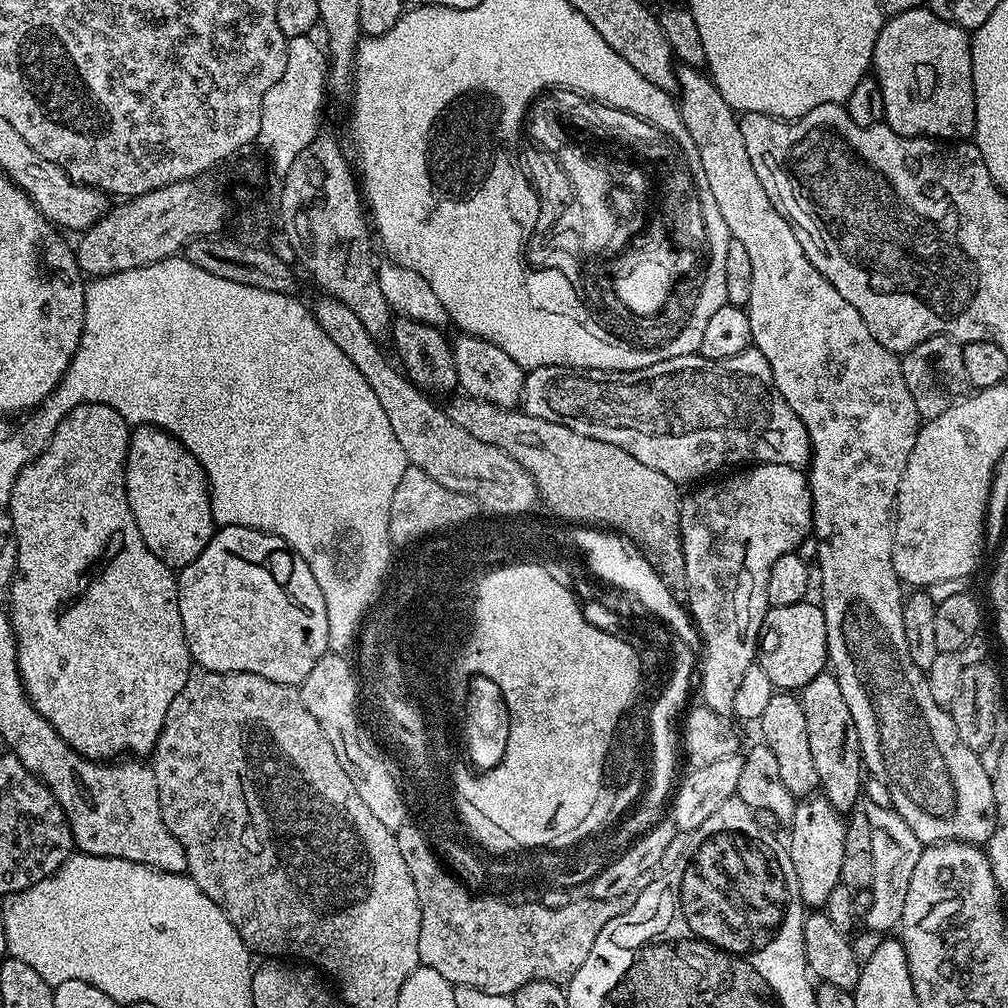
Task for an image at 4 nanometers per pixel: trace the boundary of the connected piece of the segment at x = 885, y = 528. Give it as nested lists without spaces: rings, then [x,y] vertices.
[[[687,66],[677,67],[676,86],[680,117],[690,138],[694,138],[694,146],[698,150],[702,170],[706,170],[709,192],[714,194],[714,202],[718,202],[718,210],[726,222],[729,237],[742,242],[742,246],[746,246],[750,267],[754,270],[754,276],[750,278],[750,302],[746,305],[746,311],[750,318],[752,344],[764,355],[766,362],[770,362],[772,385],[780,391],[782,398],[790,406],[790,410],[794,410],[794,414],[798,414],[802,426],[806,426],[806,434],[812,447],[810,467],[807,469],[806,475],[808,489],[812,495],[811,535],[815,537],[818,546],[815,563],[820,564],[821,598],[819,597],[818,603],[823,608],[826,618],[826,644],[830,671],[835,676],[838,687],[842,689],[842,698],[846,698],[846,706],[850,706],[850,718],[854,718],[854,726],[858,730],[863,767],[869,777],[880,779],[886,784],[892,799],[891,807],[906,820],[907,826],[914,830],[914,834],[924,846],[943,844],[946,840],[961,840],[963,844],[977,846],[987,845],[988,839],[992,837],[992,831],[996,829],[996,803],[994,802],[994,786],[991,775],[986,770],[982,770],[979,751],[968,748],[966,742],[962,742],[958,738],[958,730],[952,721],[951,711],[934,702],[925,676],[925,669],[914,666],[914,662],[910,658],[910,650],[906,646],[906,630],[902,627],[902,610],[904,609],[906,592],[902,587],[902,581],[896,577],[894,571],[892,529],[898,482],[902,482],[902,470],[906,470],[906,462],[910,462],[910,450],[914,450],[914,442],[920,433],[922,421],[918,414],[918,406],[914,406],[914,398],[910,398],[910,389],[906,387],[906,378],[902,378],[897,353],[886,350],[886,346],[882,346],[878,342],[878,338],[874,338],[874,334],[870,334],[870,326],[866,326],[866,322],[862,322],[862,314],[858,314],[858,310],[854,310],[854,306],[850,306],[850,302],[846,302],[846,298],[842,298],[842,294],[838,294],[838,290],[834,290],[832,283],[816,269],[814,262],[810,262],[810,258],[806,258],[806,250],[802,250],[802,242],[798,242],[796,229],[785,216],[778,214],[778,210],[774,210],[774,202],[770,202],[758,174],[754,174],[754,162],[750,162],[750,154],[746,154],[746,138],[742,138],[737,113],[728,105],[726,98],[722,98],[718,86],[707,71]]]

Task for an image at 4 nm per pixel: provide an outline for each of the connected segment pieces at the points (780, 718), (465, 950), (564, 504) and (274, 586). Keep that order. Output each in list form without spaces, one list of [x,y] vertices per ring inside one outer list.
[[[788,690],[777,691],[770,698],[770,706],[762,713],[758,721],[759,739],[774,753],[778,762],[778,771],[786,790],[797,798],[807,798],[819,789],[818,770],[814,767],[814,757],[810,754],[810,738],[806,734],[806,714],[800,705],[799,695]]]
[[[405,822],[395,829],[398,850],[406,862],[406,870],[410,870],[410,878],[414,878],[414,890],[418,890],[418,906],[420,907],[420,933],[418,934],[418,954],[421,965],[430,970],[438,970],[442,978],[446,978],[457,988],[474,986],[474,990],[486,990],[486,994],[502,994],[515,997],[519,988],[535,980],[549,980],[555,984],[567,982],[586,962],[586,954],[590,954],[590,946],[594,946],[594,938],[602,934],[602,926],[610,922],[610,918],[618,918],[618,914],[626,914],[638,902],[638,894],[650,886],[654,878],[652,872],[641,874],[634,881],[634,886],[626,890],[619,898],[609,900],[572,900],[562,902],[556,908],[540,904],[507,904],[507,899],[497,898],[492,894],[477,894],[464,887],[455,875],[442,863],[436,855],[433,845],[429,844],[423,828],[412,822]]]
[[[456,394],[452,398],[446,404],[450,422],[462,426],[466,434],[474,434],[474,438],[482,438],[482,442],[490,442],[490,446],[510,454],[514,462],[531,474],[532,481],[544,490],[558,512],[578,520],[600,520],[609,533],[631,541],[648,559],[658,578],[662,578],[670,594],[678,601],[687,601],[684,536],[680,533],[682,492],[666,474],[650,470],[634,454],[626,454],[626,450],[618,450],[610,442],[586,438],[586,434],[578,434],[558,422],[546,422],[546,418],[534,418],[516,408],[494,406],[473,396]]]
[[[229,524],[217,527],[212,533],[206,550],[202,550],[202,554],[198,554],[198,558],[194,558],[194,562],[179,569],[176,589],[178,590],[178,614],[182,614],[182,630],[186,634],[188,653],[201,668],[215,672],[249,672],[258,674],[262,678],[270,678],[270,682],[299,686],[306,678],[306,674],[310,674],[310,670],[314,670],[318,658],[322,658],[328,651],[326,598],[322,598],[322,590],[318,590],[318,582],[314,582],[314,574],[310,574],[310,566],[306,566],[304,559],[285,540],[272,536],[268,532]]]

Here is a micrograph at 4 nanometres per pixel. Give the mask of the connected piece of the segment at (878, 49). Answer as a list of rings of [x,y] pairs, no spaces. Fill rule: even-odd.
[[[921,6],[914,10],[906,10],[897,16],[888,16],[884,21],[882,30],[878,34],[878,42],[874,46],[872,55],[872,68],[877,82],[882,90],[882,106],[884,107],[883,123],[893,128],[903,136],[926,136],[929,140],[942,140],[945,142],[964,142],[976,131],[976,95],[974,94],[974,82],[972,81],[972,41],[965,29],[959,28],[934,14],[931,8]]]

